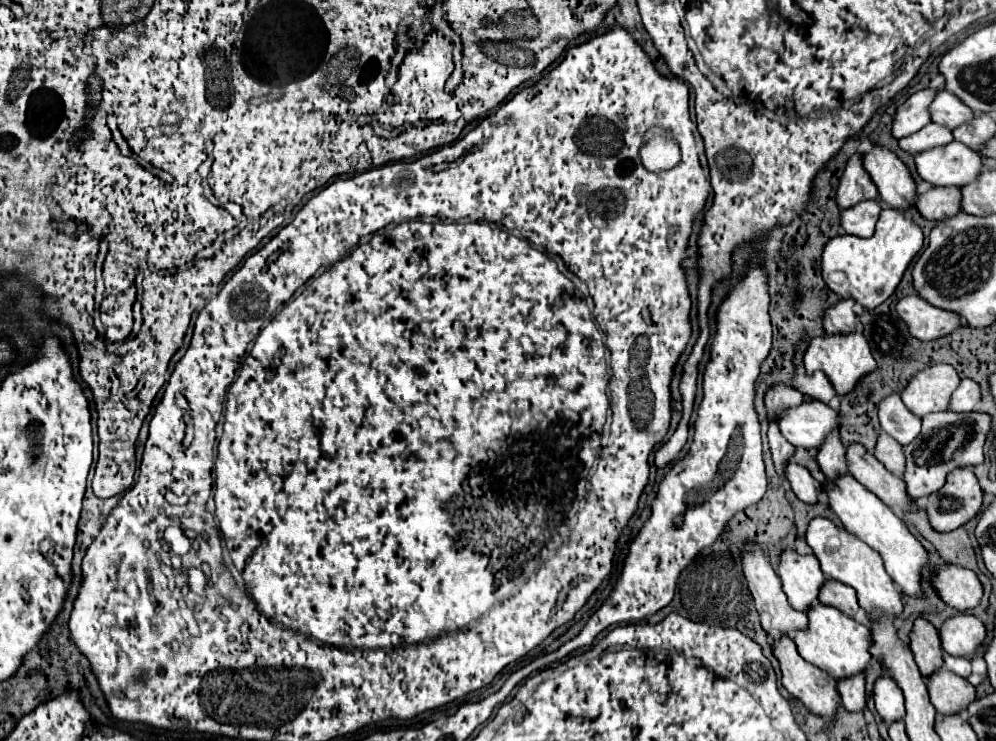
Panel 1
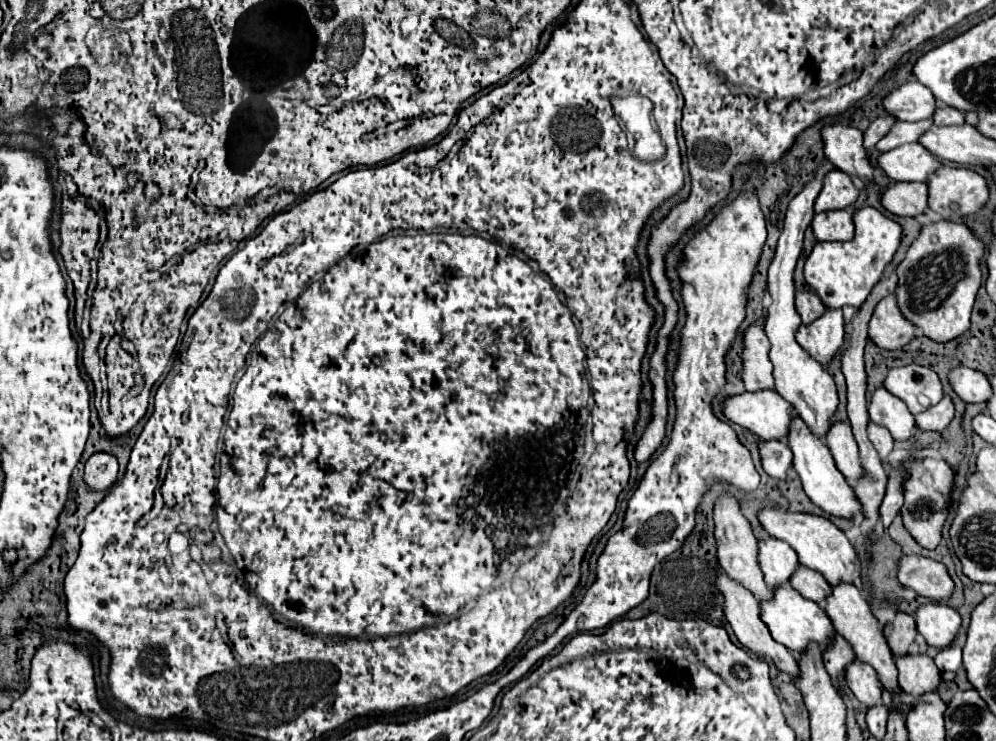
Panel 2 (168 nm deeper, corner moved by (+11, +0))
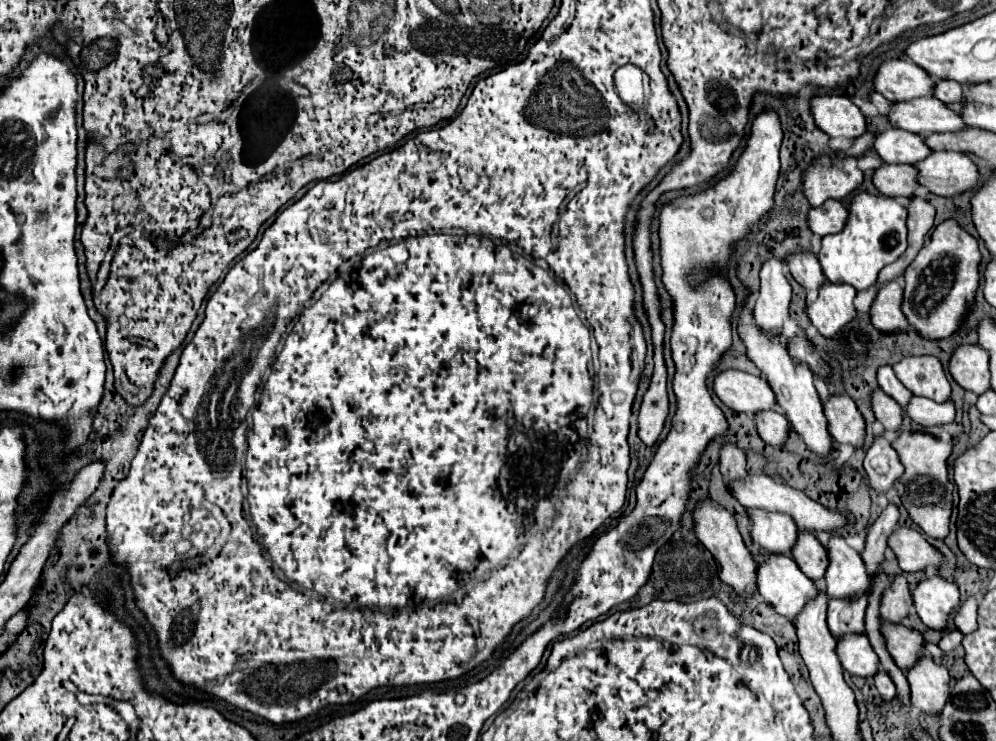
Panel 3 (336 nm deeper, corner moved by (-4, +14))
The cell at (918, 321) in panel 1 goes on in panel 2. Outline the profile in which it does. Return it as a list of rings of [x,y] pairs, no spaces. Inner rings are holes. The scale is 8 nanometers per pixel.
[[[895,296],[883,298],[869,322],[869,340],[885,350],[903,348],[917,332],[919,328],[901,314]]]

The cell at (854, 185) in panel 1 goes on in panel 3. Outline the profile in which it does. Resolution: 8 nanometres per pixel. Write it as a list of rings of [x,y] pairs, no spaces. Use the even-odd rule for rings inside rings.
[[[828,150],[814,166],[804,174],[804,194],[812,206],[824,204],[828,198],[842,200],[858,190],[864,182],[862,170],[856,166],[856,158],[834,160]],[[826,162],[830,166],[826,166]]]

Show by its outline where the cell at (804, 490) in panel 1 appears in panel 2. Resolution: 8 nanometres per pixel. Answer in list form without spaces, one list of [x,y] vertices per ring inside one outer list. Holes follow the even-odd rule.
[[[781,440],[759,442],[759,454],[761,454],[763,470],[769,476],[773,476],[777,480],[787,478],[787,470],[791,468],[791,452]]]

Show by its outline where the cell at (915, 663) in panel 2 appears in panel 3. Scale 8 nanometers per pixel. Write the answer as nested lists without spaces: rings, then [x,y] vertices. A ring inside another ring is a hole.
[[[884,622],[884,636],[888,636],[888,652],[892,652],[896,664],[904,672],[908,672],[926,652],[922,632],[914,628]]]

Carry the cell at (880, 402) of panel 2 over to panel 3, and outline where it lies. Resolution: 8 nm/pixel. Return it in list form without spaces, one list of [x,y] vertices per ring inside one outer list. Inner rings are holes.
[[[882,366],[882,368],[878,368],[878,384],[880,384],[880,388],[882,388],[888,396],[892,396],[902,408],[906,408],[908,402],[910,402],[910,398],[914,396],[914,394],[896,378],[896,374],[892,372],[892,366]]]

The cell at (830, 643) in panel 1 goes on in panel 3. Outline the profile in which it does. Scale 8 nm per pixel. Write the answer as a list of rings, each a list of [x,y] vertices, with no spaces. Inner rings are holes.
[[[770,554],[764,564],[758,564],[760,596],[778,614],[792,622],[804,610],[804,606],[816,598],[816,588],[818,586],[786,554]]]

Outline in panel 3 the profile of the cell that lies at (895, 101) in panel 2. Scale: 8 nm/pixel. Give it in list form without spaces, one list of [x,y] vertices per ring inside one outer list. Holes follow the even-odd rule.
[[[900,58],[888,60],[878,68],[874,78],[876,92],[884,94],[892,102],[906,102],[934,94],[934,78],[914,62]]]

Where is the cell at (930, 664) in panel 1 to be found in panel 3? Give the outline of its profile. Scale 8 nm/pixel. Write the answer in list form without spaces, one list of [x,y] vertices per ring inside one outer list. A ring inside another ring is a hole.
[[[896,576],[888,592],[884,592],[884,604],[880,606],[880,614],[886,622],[902,624],[908,618],[908,610],[912,606],[912,596],[908,590],[908,582],[904,576]]]

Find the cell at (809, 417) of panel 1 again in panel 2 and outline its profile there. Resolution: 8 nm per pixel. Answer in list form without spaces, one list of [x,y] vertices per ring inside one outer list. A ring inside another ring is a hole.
[[[757,390],[727,398],[721,412],[729,422],[751,430],[761,440],[785,440],[793,406],[777,392]]]

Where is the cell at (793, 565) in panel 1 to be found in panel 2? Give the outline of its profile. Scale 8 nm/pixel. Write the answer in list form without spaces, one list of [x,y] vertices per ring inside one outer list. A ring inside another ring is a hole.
[[[759,538],[759,556],[757,562],[765,576],[765,584],[775,588],[787,584],[789,576],[799,566],[795,550],[777,538]]]

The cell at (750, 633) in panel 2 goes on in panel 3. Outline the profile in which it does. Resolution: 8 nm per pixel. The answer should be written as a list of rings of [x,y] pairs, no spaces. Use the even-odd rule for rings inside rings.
[[[712,500],[702,502],[696,512],[694,512],[694,522],[696,522],[696,536],[698,540],[712,552],[712,556],[718,562],[718,576],[724,584],[732,586],[736,590],[738,596],[744,598],[752,598],[758,588],[756,588],[756,572],[758,572],[758,564],[754,562],[754,556],[750,554],[750,550],[746,548],[738,528],[736,528],[736,520],[730,512],[726,512],[724,508],[720,508],[718,504],[714,504]]]

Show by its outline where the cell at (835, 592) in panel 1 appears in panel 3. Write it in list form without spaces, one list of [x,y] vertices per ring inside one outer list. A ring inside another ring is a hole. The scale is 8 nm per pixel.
[[[800,534],[798,544],[792,550],[796,564],[808,574],[810,580],[820,582],[828,570],[828,552],[826,548],[810,534]]]

